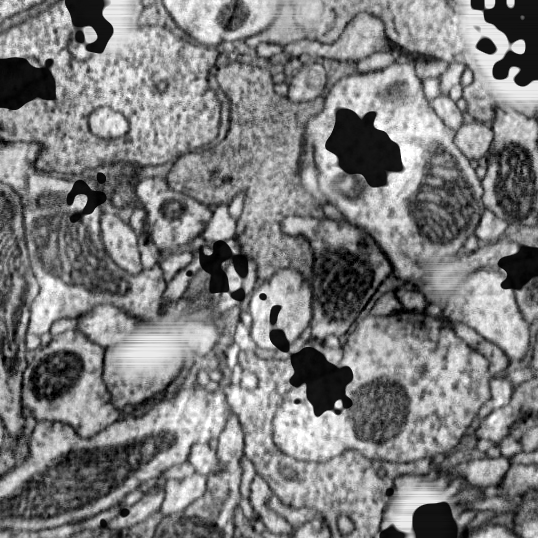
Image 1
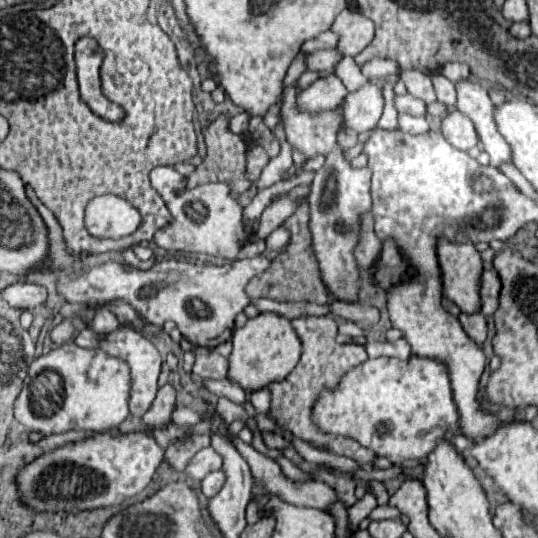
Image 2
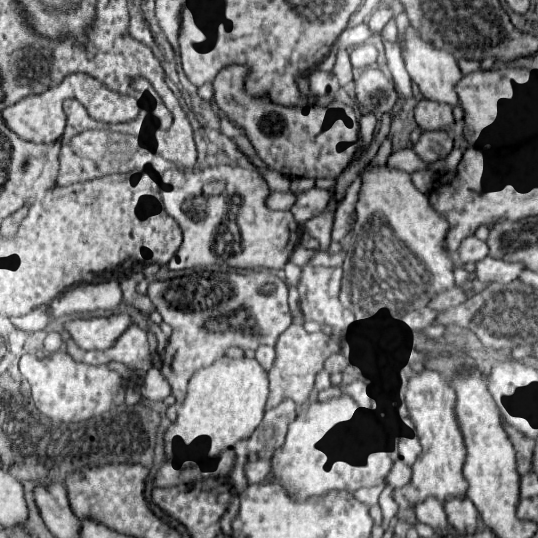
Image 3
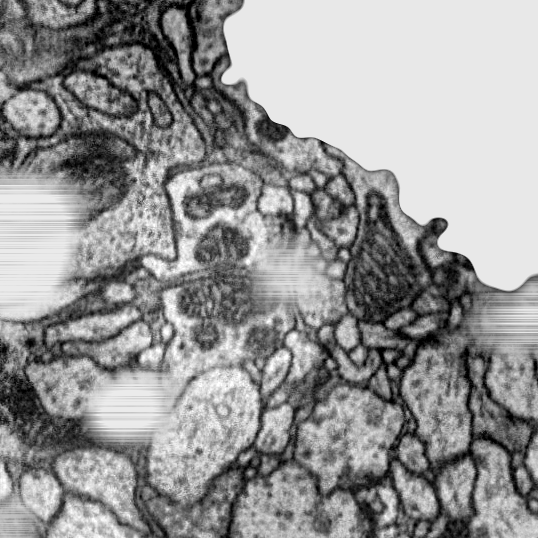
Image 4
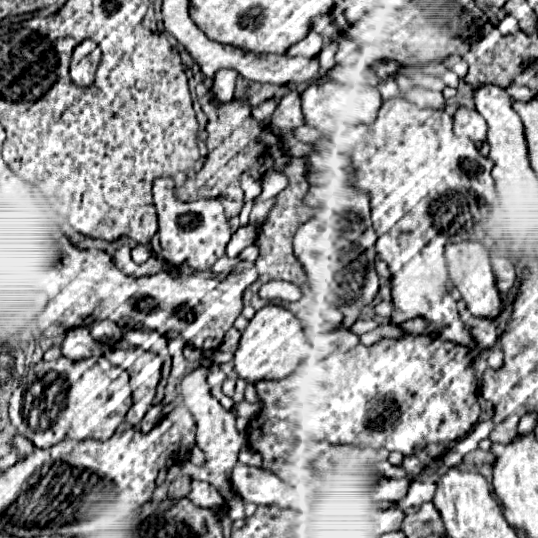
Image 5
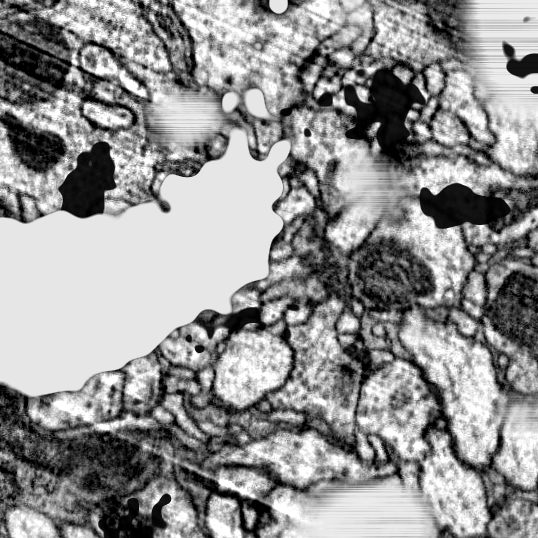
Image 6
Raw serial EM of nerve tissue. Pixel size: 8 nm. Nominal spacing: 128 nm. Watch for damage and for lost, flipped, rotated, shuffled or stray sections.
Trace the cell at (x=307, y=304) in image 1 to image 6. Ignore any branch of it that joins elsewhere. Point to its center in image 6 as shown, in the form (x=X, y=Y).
(x=256, y=363)

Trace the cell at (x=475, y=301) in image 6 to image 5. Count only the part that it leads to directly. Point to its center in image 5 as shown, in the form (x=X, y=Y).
(x=505, y=272)

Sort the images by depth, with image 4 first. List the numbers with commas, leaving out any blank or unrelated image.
4, 3, 6, 2, 5, 1

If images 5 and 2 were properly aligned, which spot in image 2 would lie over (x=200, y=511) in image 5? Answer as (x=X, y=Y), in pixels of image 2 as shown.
(x=202, y=501)

